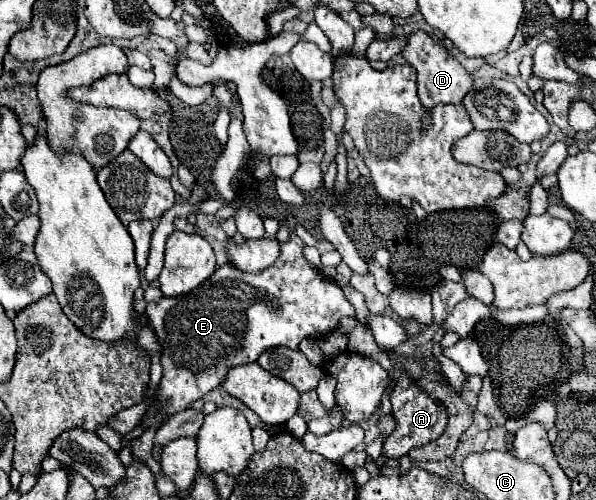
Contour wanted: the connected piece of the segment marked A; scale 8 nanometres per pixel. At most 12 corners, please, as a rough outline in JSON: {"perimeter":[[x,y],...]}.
{"perimeter":[[406,370],[390,394],[396,428],[384,458],[434,442],[448,426],[446,406]]}

